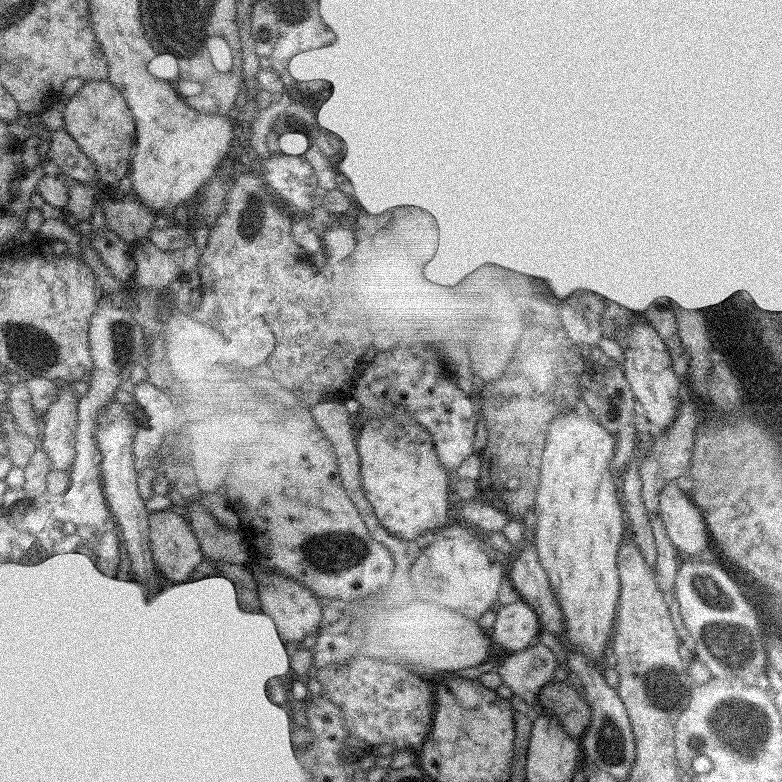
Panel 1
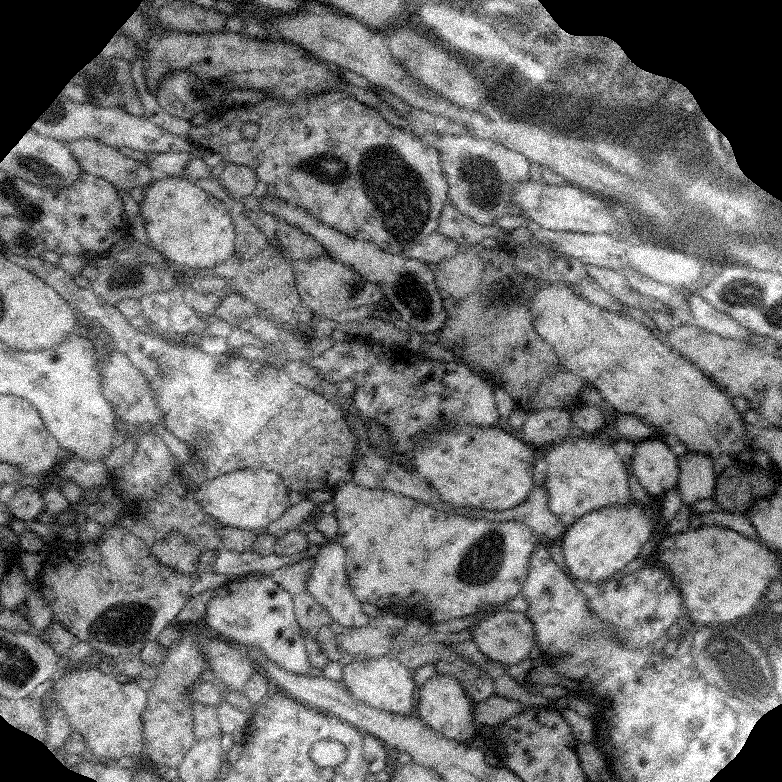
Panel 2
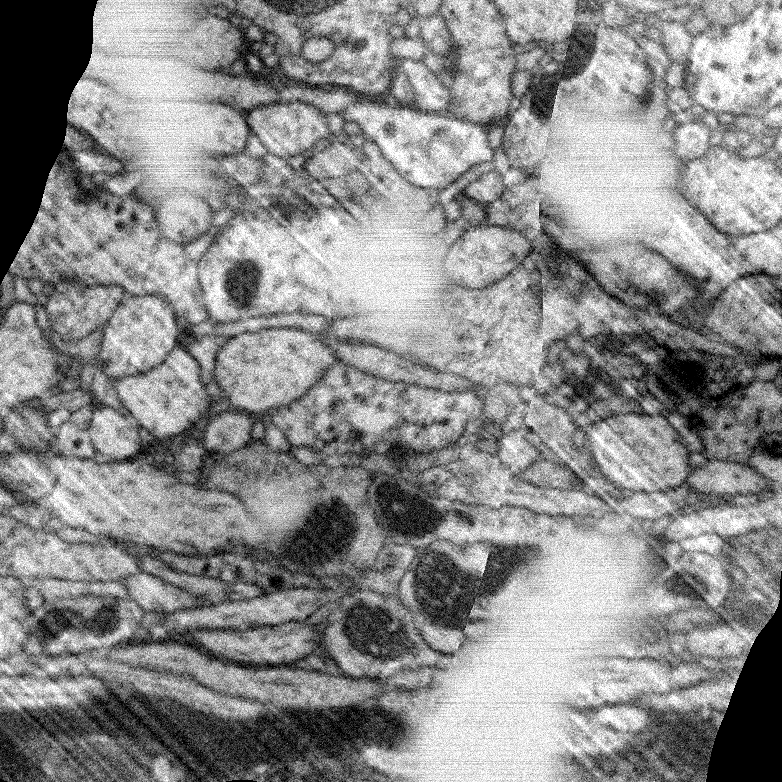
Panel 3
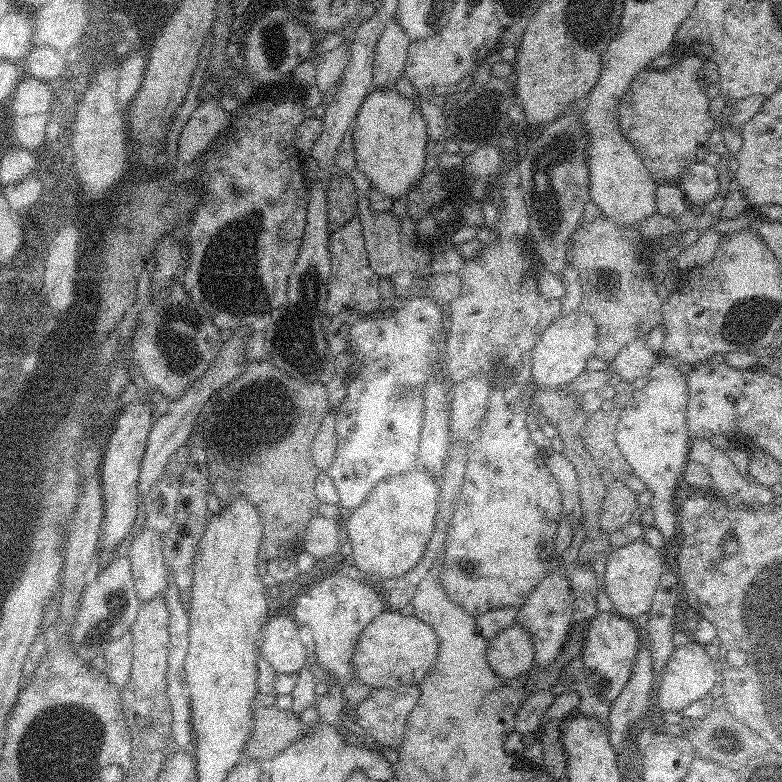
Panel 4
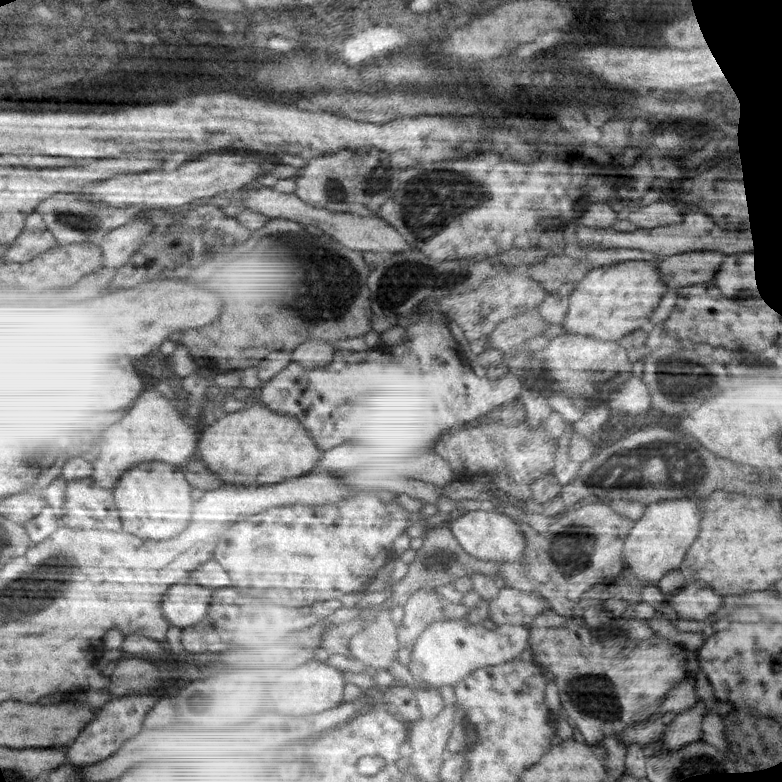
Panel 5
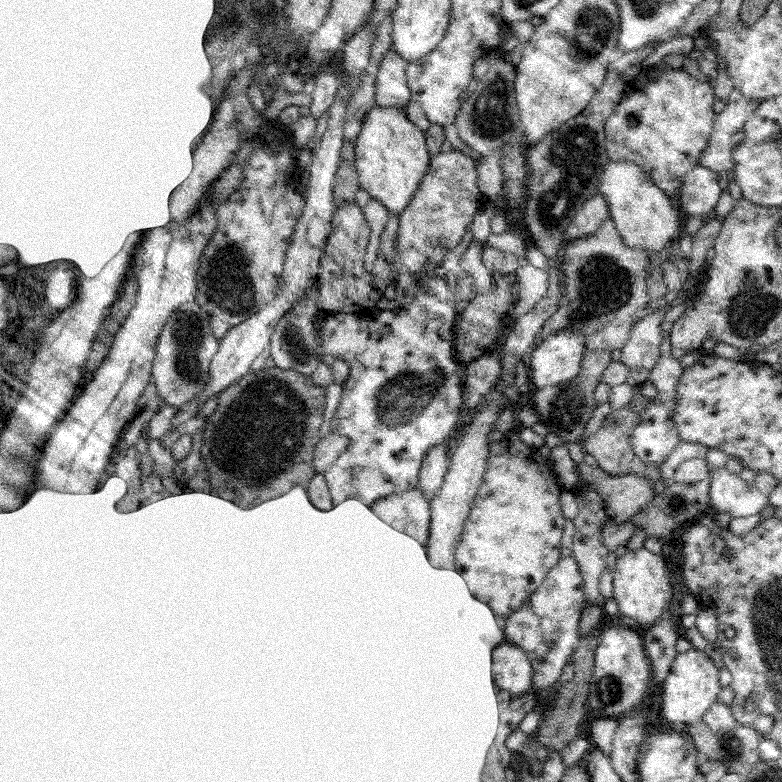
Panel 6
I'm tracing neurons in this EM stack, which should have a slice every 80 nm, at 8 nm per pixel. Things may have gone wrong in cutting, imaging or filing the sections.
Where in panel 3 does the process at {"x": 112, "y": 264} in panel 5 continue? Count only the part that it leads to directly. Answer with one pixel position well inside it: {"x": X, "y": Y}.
{"x": 151, "y": 593}

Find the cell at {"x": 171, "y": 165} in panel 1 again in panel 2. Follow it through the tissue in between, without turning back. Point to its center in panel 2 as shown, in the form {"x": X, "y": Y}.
{"x": 64, "y": 382}

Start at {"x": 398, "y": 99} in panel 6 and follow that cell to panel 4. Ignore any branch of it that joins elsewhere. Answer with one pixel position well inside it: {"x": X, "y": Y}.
{"x": 390, "y": 50}

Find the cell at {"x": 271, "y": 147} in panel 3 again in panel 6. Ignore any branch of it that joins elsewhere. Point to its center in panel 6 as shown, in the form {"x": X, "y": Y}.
{"x": 640, "y": 587}

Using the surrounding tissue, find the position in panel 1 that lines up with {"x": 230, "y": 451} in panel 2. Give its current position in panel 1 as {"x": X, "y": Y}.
{"x": 227, "y": 318}

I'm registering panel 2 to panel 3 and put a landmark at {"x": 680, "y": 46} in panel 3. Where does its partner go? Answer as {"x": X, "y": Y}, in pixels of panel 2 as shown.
{"x": 6, "y": 592}

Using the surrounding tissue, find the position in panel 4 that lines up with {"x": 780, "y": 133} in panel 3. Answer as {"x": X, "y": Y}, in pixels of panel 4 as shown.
{"x": 735, "y": 97}

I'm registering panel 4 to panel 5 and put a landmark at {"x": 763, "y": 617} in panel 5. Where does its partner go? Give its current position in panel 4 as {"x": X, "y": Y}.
{"x": 740, "y": 130}

